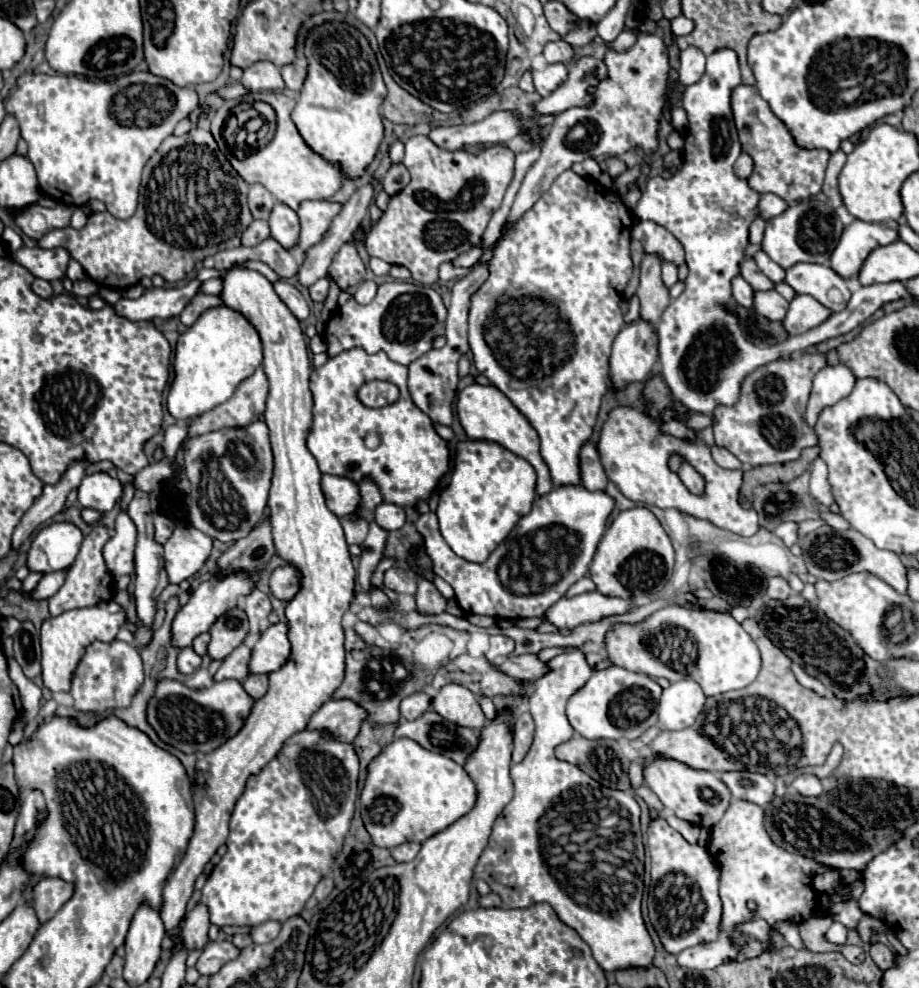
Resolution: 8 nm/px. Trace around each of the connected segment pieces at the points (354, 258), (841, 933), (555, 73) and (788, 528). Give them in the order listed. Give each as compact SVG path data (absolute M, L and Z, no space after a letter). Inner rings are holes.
M346 242L338 254L332 260L332 266L328 270L328 274L338 282L340 288L348 290L358 286L364 276L366 276L366 268L362 264L362 258L358 256L358 250L352 242Z
M832 922L830 930L826 932L826 938L834 944L844 944L846 942L846 936L848 936L848 928L842 926L840 922Z
M548 64L544 70L532 70L534 86L540 96L548 96L552 90L556 90L568 76L568 70L564 64Z
M784 522L784 530L774 530L774 534L790 548L794 542L798 542L798 532L796 532L796 524L794 522Z

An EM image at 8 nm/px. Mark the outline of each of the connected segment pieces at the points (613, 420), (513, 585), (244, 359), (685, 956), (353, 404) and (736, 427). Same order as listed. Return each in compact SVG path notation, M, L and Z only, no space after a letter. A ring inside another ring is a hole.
M614 408L608 422L602 428L598 442L598 452L606 470L606 476L622 490L632 502L656 508L676 508L684 514L690 514L700 520L708 520L714 526L734 532L738 536L754 536L760 528L756 510L744 510L738 502L738 492L744 480L744 470L726 470L720 468L710 454L710 448L704 442L684 442L674 436L660 436L658 424L652 422L646 414L634 408ZM678 452L706 478L706 494L694 496L680 482L678 474L668 468L668 456Z
M582 484L576 486L556 486L544 496L538 496L534 500L534 506L530 514L526 514L510 532L510 538L506 538L486 562L482 564L472 564L452 552L452 548L446 544L438 530L438 518L434 512L420 514L416 528L424 536L424 546L428 556L434 562L434 572L442 580L446 580L456 594L458 606L466 614L486 614L494 618L532 618L532 616L542 616L558 598L566 594L566 590L584 578L588 574L588 564L592 562L592 556L596 552L596 546L604 534L604 524L614 510L614 498L608 496L602 490L590 492Z
M218 306L206 310L184 334L174 354L174 382L168 392L168 412L176 420L190 420L226 402L238 384L262 364L262 344L254 326L236 310Z
M734 800L726 810L726 814L722 816L722 820L712 826L706 848L710 858L714 860L714 866L720 872L720 900L722 900L720 932L714 942L702 942L698 946L682 950L678 954L680 966L690 970L710 970L724 962L734 962L740 946L734 942L732 934L736 926L754 920L766 920L770 924L772 932L770 932L768 952L780 952L786 946L786 940L778 932L776 922L784 920L792 924L802 924L810 918L828 916L832 906L832 896L844 894L846 886L850 888L848 898L860 900L862 896L860 878L846 884L838 868L782 850L766 834L764 818L766 818L764 808L744 800ZM748 900L756 902L756 910L750 910L746 906Z
M360 348L346 350L320 368L314 368L310 376L310 390L314 394L312 430L308 434L308 450L318 460L320 472L336 474L360 482L364 476L372 478L386 502L398 506L416 506L428 500L442 476L450 470L448 444L436 434L430 418L412 402L408 394L408 368L392 362L384 352L366 354ZM386 380L398 386L400 398L382 408L366 408L352 394L362 382ZM376 432L380 436L378 448L370 450L364 444L364 436Z
M806 352L786 360L770 362L754 370L744 382L740 400L734 406L718 406L714 410L716 446L732 452L746 468L780 464L796 460L804 448L816 446L818 436L806 424L804 412L816 372L826 368L826 354Z

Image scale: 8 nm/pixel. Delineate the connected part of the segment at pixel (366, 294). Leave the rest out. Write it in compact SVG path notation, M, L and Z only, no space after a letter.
M366 280L366 282L362 282L360 286L358 286L358 290L354 292L354 300L358 302L358 304L368 304L374 296L376 296L376 284L374 282L370 282L370 280Z

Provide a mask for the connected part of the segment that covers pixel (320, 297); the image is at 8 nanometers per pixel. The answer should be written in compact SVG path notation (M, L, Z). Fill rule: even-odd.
M320 278L318 282L314 282L312 286L310 286L310 298L314 300L314 302L324 302L324 298L326 298L326 294L328 294L328 286L326 286L326 278Z

